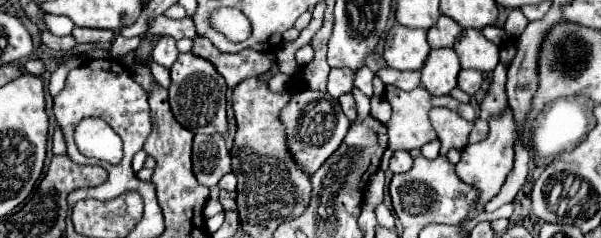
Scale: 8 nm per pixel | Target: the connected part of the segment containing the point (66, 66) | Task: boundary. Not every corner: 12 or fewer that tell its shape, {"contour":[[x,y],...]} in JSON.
{"contour":[[77,55],[67,59],[51,75],[49,91],[51,95],[63,89],[67,73],[81,67],[83,59]]}

